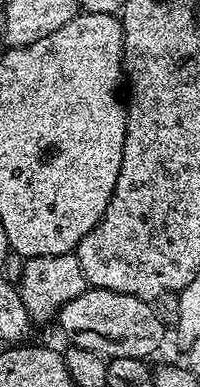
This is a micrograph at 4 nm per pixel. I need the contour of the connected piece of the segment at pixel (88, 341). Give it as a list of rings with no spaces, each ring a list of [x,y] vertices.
[[[91,287],[80,297],[66,302],[58,312],[56,321],[73,346],[94,351],[108,359],[116,356],[149,358],[166,334],[165,326],[147,300]]]

